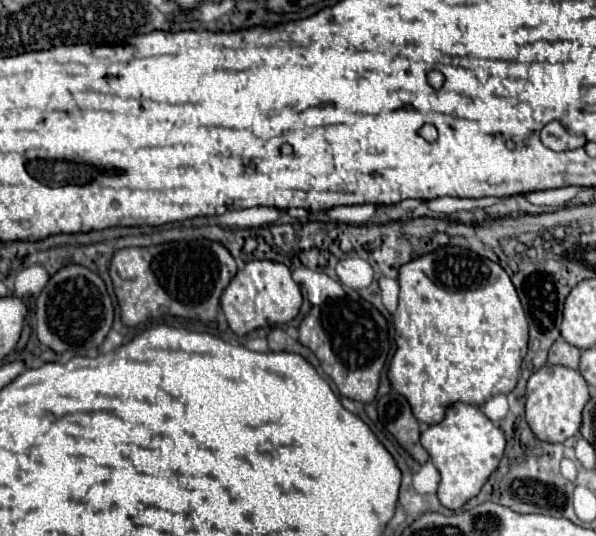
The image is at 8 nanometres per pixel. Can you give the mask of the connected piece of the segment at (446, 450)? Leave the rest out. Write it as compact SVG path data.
M455 403L447 409L441 423L427 427L421 433L421 445L431 455L431 461L441 473L439 501L447 509L461 509L469 499L479 495L481 487L487 483L491 473L499 467L505 453L505 435L499 425L491 423L475 405Z

